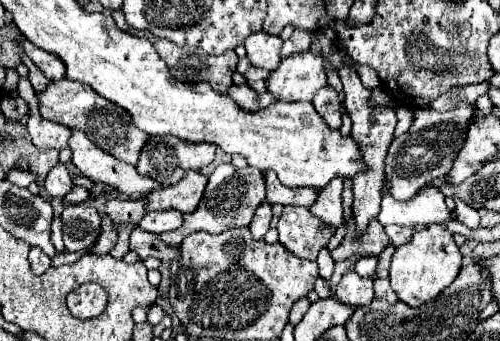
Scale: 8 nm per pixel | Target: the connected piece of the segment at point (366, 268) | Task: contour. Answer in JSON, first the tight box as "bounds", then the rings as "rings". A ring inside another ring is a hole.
{"bounds":[355,258,377,278],"rings":[[[361,258],[361,260],[355,264],[355,272],[357,272],[359,276],[365,276],[365,278],[373,278],[375,268],[377,268],[377,260],[375,260],[375,258]]]}

